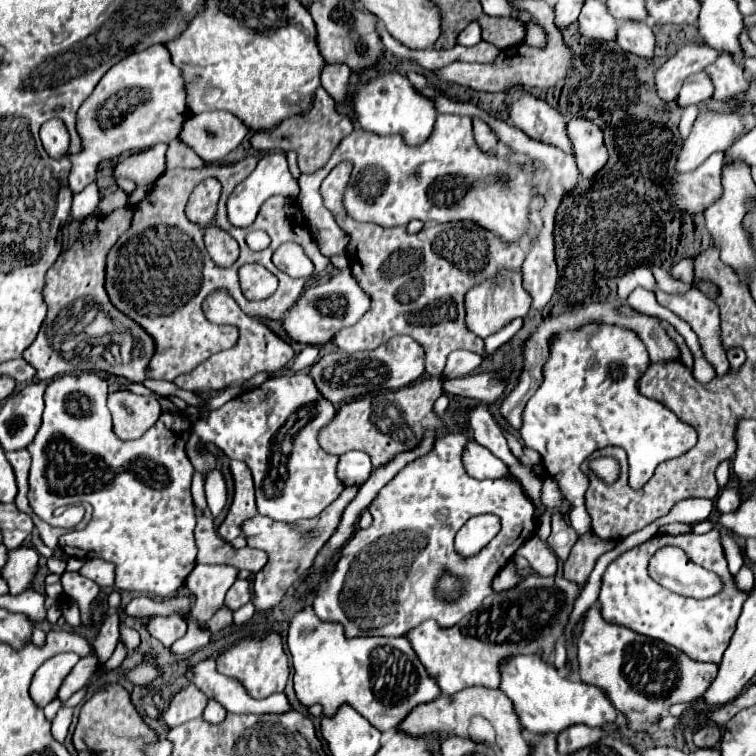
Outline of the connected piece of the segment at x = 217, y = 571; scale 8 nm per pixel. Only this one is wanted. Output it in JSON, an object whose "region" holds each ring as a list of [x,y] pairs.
{"region":[[[197,565],[185,581],[189,595],[195,599],[191,615],[209,621],[224,605],[225,593],[235,583],[237,573],[231,565]]]}

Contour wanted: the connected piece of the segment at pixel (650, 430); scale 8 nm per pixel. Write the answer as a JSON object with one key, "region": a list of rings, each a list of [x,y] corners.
{"region":[[[587,325],[575,333],[561,333],[553,339],[549,363],[543,367],[545,381],[525,405],[519,433],[527,447],[539,451],[543,467],[571,503],[569,523],[577,535],[591,529],[591,517],[585,509],[587,477],[581,471],[581,463],[593,451],[607,445],[623,447],[628,456],[629,485],[639,489],[659,463],[683,455],[697,443],[697,431],[691,425],[639,393],[637,379],[649,363],[647,349],[627,329]]]}

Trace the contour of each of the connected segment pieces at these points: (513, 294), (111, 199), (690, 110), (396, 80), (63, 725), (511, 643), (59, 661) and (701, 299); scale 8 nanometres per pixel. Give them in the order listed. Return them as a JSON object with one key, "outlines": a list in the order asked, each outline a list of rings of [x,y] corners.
{"outlines":[[[[501,271],[499,275],[489,279],[489,283],[473,287],[467,293],[467,299],[465,299],[467,327],[485,339],[485,337],[497,333],[507,323],[511,323],[515,317],[525,317],[529,313],[529,301],[531,299],[527,299],[527,293],[521,287],[521,273]]],[[[117,189],[117,191],[113,191],[113,193],[107,193],[107,195],[99,201],[97,209],[93,211],[93,217],[95,217],[95,219],[101,219],[101,217],[113,213],[113,211],[119,209],[119,207],[125,207],[125,205],[127,205],[127,195],[125,195],[121,189]]],[[[696,105],[684,109],[679,123],[679,132],[683,141],[687,139],[697,115],[698,107]]],[[[397,71],[377,75],[365,83],[361,83],[351,95],[349,109],[355,113],[355,121],[363,131],[371,131],[375,135],[393,135],[401,133],[409,145],[419,145],[427,139],[433,129],[437,111],[429,99],[423,99],[409,83],[409,79]]],[[[61,707],[61,709],[59,709],[59,713],[57,713],[57,717],[53,719],[51,733],[53,733],[53,737],[55,737],[59,743],[65,743],[65,739],[67,739],[69,725],[71,725],[71,717],[73,717],[73,709]]],[[[527,575],[515,591],[503,595],[489,595],[479,609],[451,629],[439,627],[435,621],[423,621],[407,633],[407,639],[427,669],[429,677],[437,681],[441,693],[457,693],[465,687],[481,685],[489,689],[499,687],[499,661],[511,653],[543,651],[549,659],[553,643],[563,639],[569,613],[577,599],[579,587],[561,575],[539,577]]],[[[63,653],[47,660],[35,673],[31,683],[31,697],[38,707],[45,707],[57,697],[65,676],[77,665],[79,655]]],[[[691,287],[683,295],[669,295],[663,291],[655,291],[657,301],[679,315],[683,321],[691,325],[697,333],[705,359],[715,367],[717,375],[723,375],[729,369],[729,361],[719,343],[719,309],[717,305],[703,295],[699,289]]]]}

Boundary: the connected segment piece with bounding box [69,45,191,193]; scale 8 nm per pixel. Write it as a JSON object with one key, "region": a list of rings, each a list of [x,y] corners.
{"region":[[[151,45],[145,51],[125,57],[103,75],[93,95],[77,113],[81,151],[71,157],[71,191],[83,191],[95,179],[97,167],[107,159],[115,159],[123,151],[147,149],[157,143],[177,139],[183,123],[189,117],[191,111],[187,105],[187,85],[181,69],[171,63],[165,45]]]}

